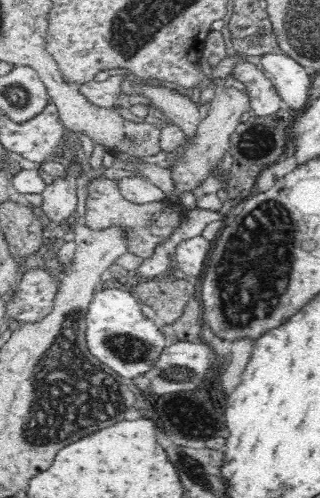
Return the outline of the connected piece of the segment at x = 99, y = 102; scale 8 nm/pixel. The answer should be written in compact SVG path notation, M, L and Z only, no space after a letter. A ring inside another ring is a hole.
M112 75L104 81L90 81L79 86L79 94L99 108L113 107L121 94L122 83L127 75Z

